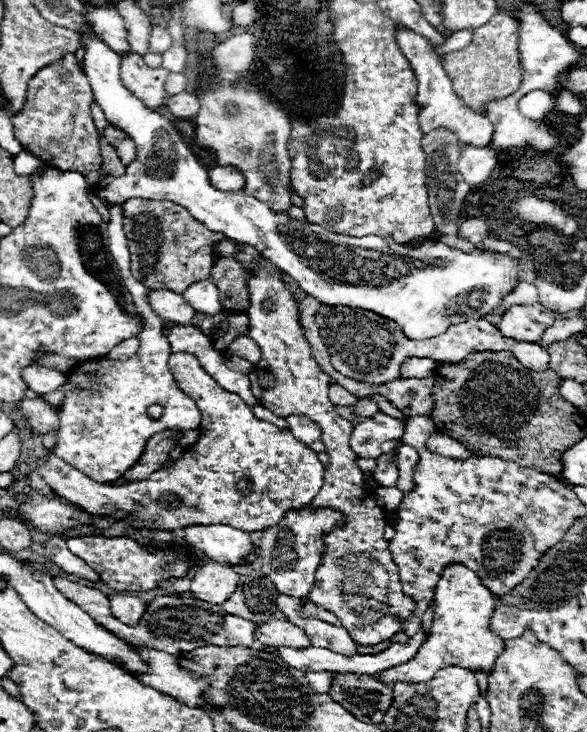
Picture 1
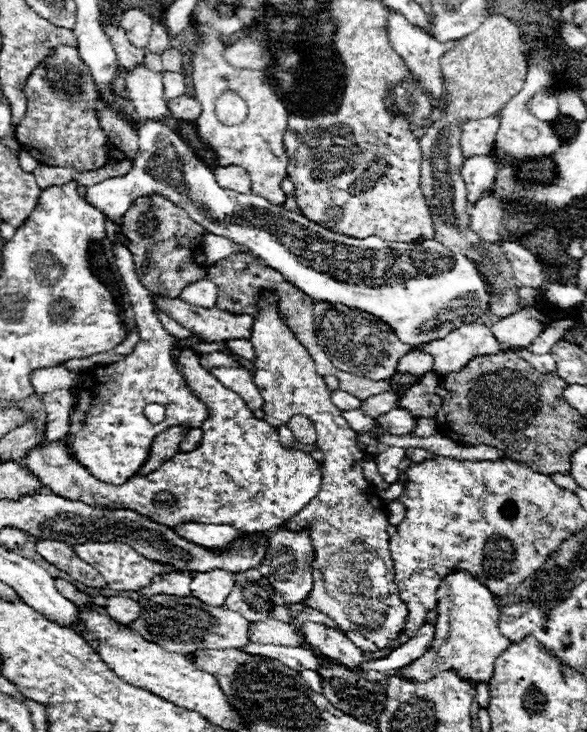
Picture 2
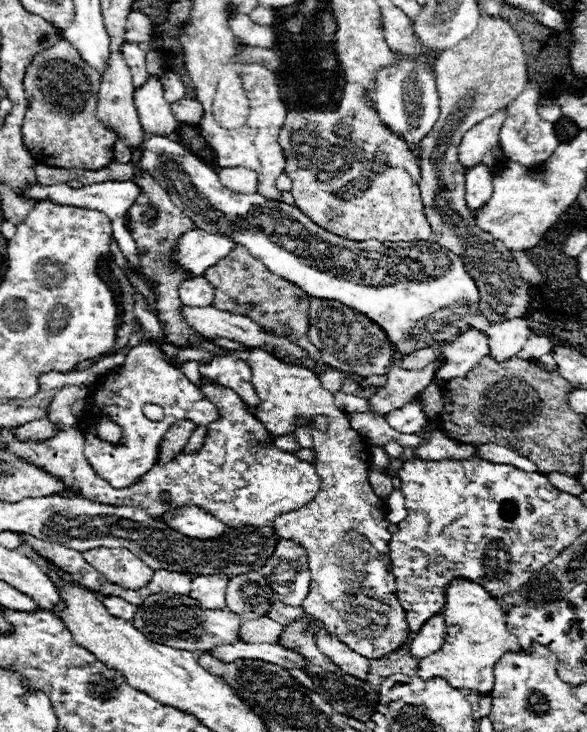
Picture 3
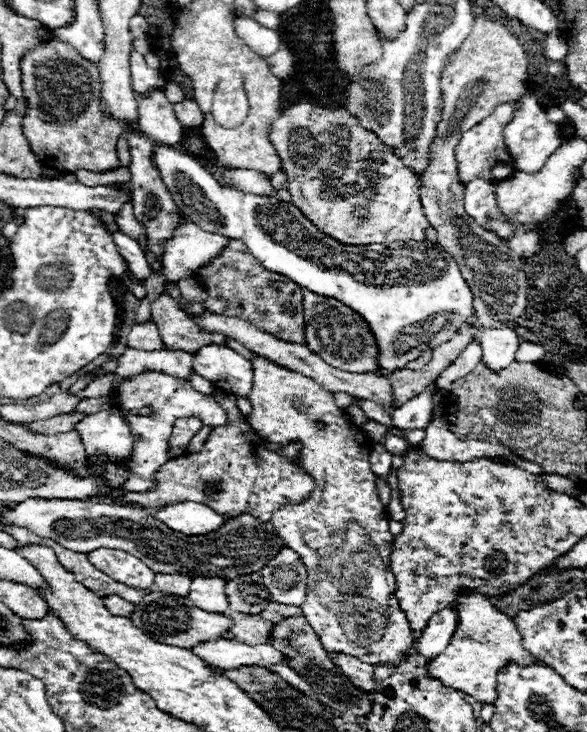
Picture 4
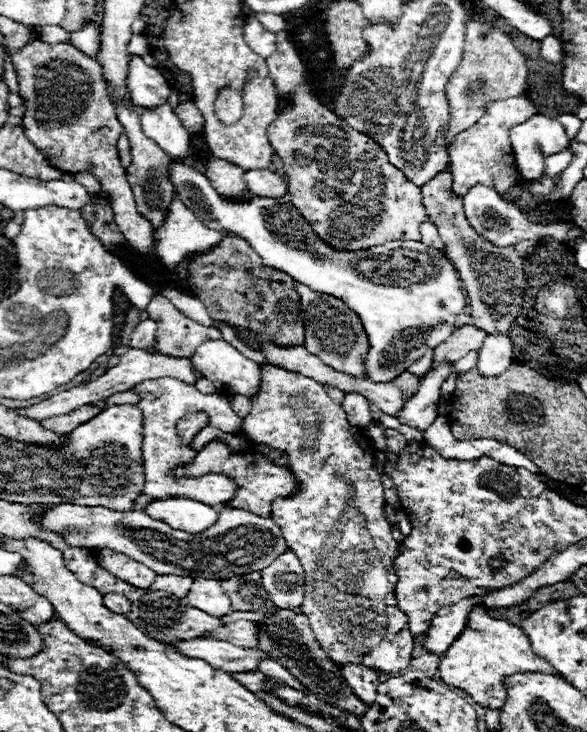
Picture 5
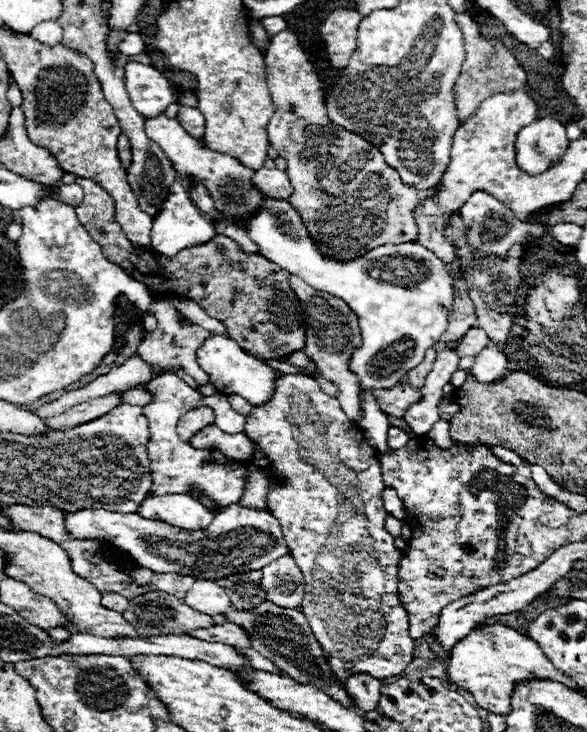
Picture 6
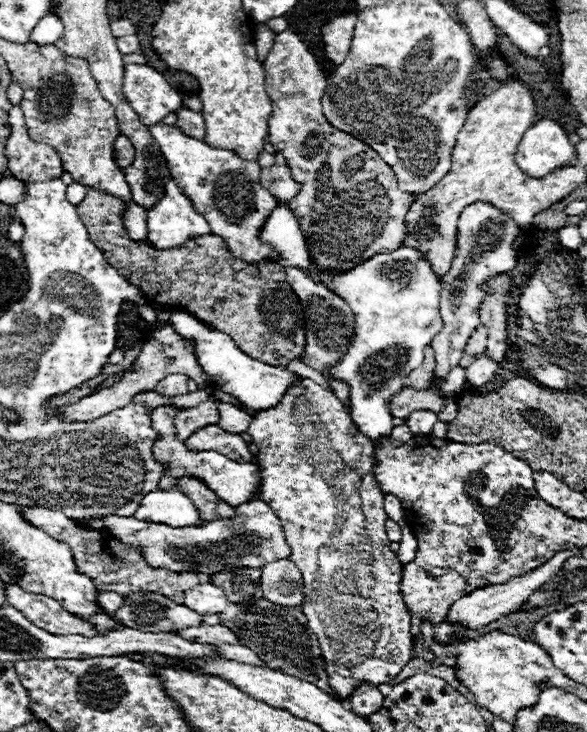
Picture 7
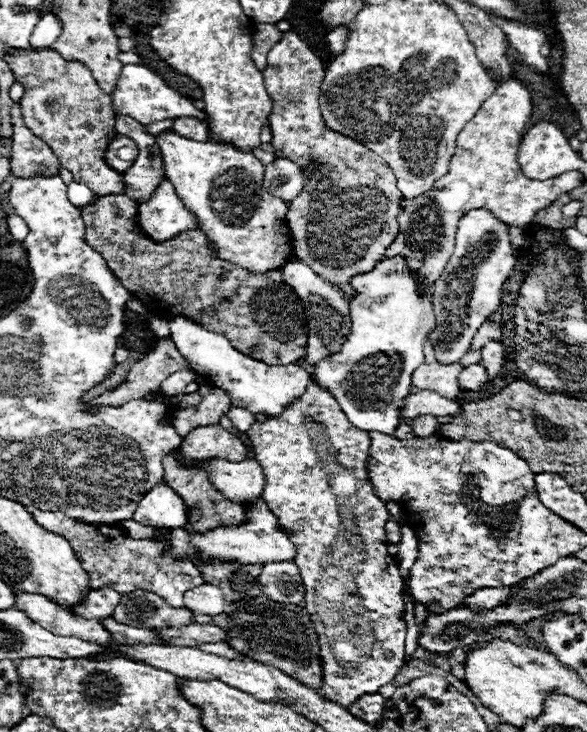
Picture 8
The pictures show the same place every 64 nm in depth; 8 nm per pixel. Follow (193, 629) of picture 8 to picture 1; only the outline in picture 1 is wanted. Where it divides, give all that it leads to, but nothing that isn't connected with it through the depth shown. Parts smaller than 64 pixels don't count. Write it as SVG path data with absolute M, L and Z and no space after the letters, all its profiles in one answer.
M270 620L256 628L256 640L264 646L280 646L280 648L308 648L310 638L298 626L288 620Z

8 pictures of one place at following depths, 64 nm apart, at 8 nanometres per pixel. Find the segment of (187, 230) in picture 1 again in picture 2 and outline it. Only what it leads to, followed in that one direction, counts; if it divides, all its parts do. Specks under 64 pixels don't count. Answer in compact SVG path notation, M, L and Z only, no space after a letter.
M162 196L134 200L124 214L122 230L130 240L136 276L152 294L180 296L184 284L206 278L206 268L194 262L194 242L198 242L208 232L190 220L190 216L170 200Z

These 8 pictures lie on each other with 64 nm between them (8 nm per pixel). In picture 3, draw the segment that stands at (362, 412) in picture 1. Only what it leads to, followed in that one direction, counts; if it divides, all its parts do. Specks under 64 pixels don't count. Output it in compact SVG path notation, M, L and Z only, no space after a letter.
M436 358L432 364L428 364L424 370L404 370L400 366L392 366L388 370L388 382L386 386L374 394L372 398L368 398L370 402L370 410L374 414L388 414L396 408L402 408L404 404L408 404L420 390L424 390L430 380L434 378L436 370L440 366L440 358Z

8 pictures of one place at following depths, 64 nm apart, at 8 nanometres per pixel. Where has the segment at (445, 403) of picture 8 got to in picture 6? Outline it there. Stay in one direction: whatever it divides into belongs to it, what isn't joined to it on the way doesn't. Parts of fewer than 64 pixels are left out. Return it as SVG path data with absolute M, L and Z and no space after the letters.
M396 384L388 390L374 390L372 396L376 398L382 412L386 412L388 416L396 416L396 418L404 416L408 406L420 400L420 392L404 384Z

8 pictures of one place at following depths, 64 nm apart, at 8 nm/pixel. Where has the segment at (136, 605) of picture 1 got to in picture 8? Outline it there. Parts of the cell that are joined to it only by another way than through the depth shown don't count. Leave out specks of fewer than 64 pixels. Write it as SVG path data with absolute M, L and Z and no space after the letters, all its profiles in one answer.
M100 588L100 590L90 592L88 594L88 600L84 604L76 606L72 612L80 614L80 616L92 616L96 620L108 618L114 612L114 608L120 602L120 598L122 596L118 592L114 592L110 588Z

